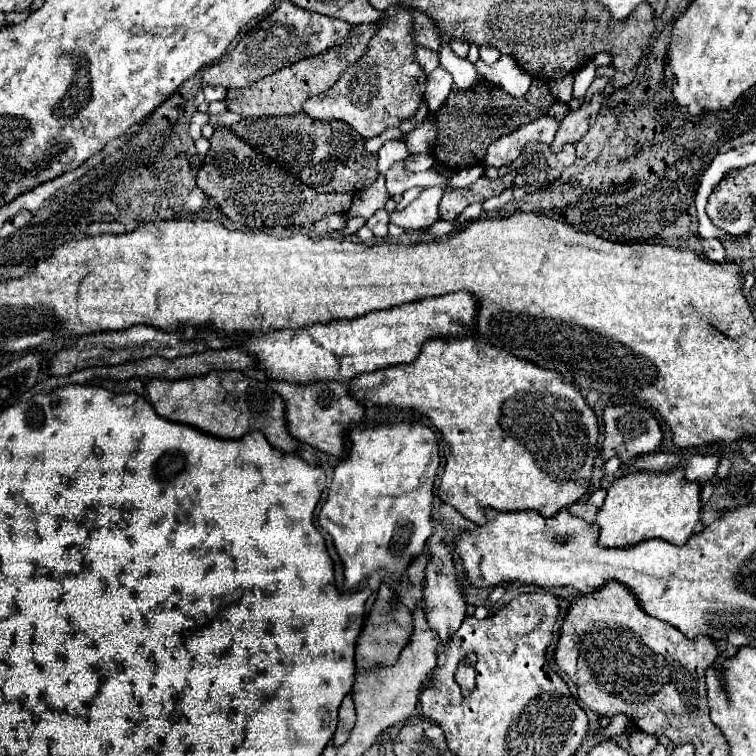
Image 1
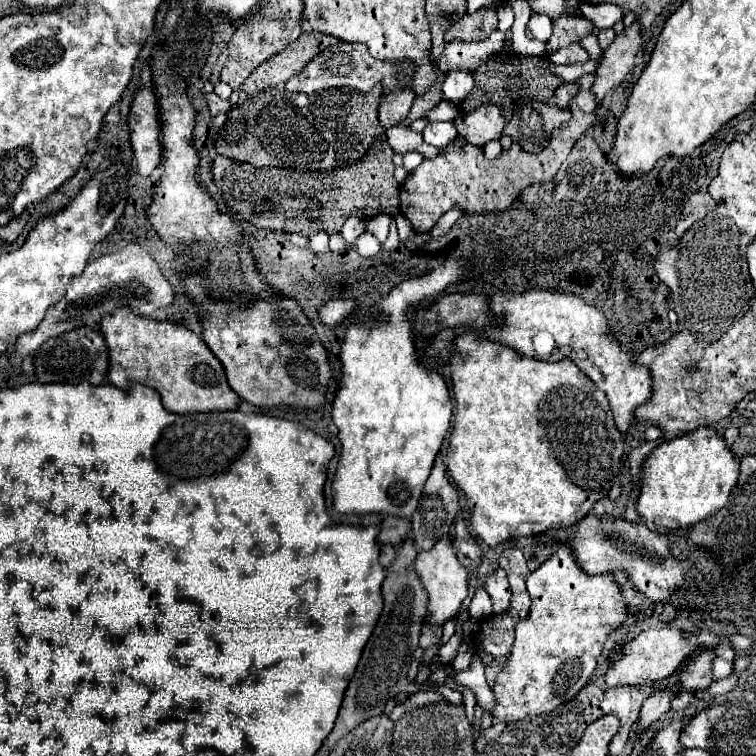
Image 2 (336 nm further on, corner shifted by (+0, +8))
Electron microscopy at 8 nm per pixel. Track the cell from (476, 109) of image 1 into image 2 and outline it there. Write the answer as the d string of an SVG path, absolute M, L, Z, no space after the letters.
M496 53L488 61L484 61L476 71L474 71L474 89L472 93L460 103L464 111L474 111L476 107L484 103L496 103L506 119L512 115L512 109L526 101L526 97L532 99L552 99L554 91L562 85L562 79L554 75L548 67L548 61L542 57L522 57L516 53Z

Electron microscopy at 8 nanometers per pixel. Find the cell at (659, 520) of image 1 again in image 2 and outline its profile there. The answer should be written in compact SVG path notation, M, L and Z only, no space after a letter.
M710 425L662 441L642 467L638 513L646 523L656 523L666 529L694 525L726 505L728 495L738 481L738 471L740 463L736 461L732 449Z

